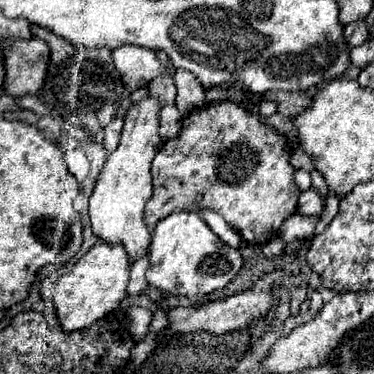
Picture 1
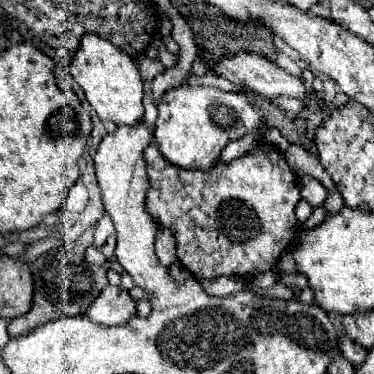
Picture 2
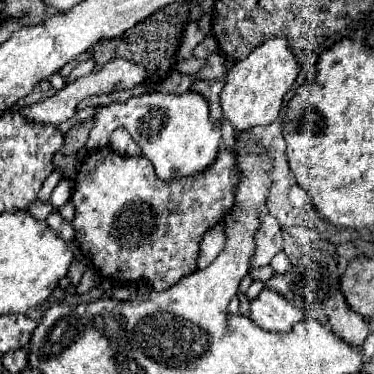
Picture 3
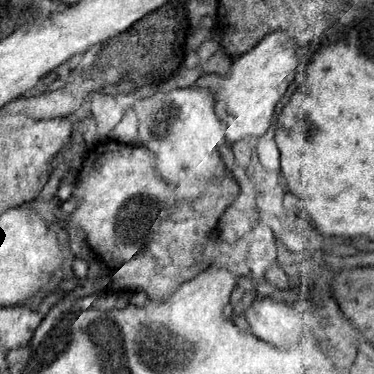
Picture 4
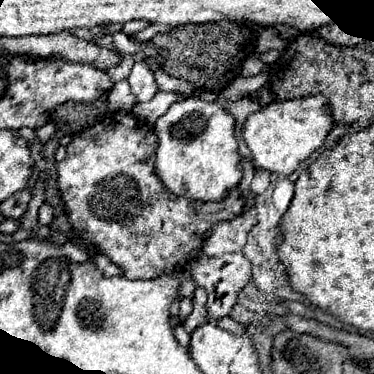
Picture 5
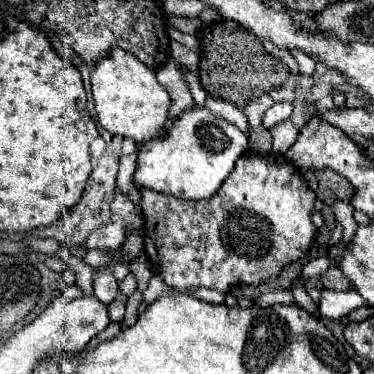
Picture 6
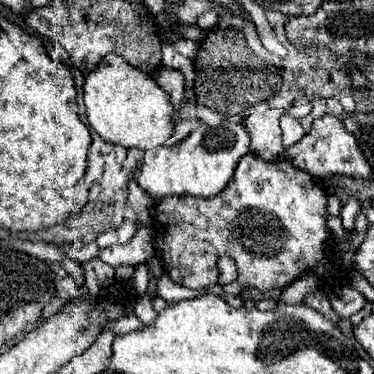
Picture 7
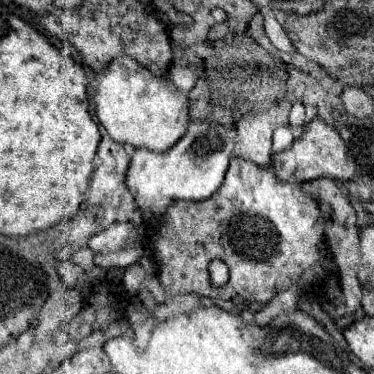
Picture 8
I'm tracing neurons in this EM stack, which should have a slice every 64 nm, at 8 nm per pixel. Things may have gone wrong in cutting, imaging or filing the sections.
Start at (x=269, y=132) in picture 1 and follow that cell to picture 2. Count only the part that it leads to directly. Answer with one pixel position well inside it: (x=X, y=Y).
(x=235, y=222)

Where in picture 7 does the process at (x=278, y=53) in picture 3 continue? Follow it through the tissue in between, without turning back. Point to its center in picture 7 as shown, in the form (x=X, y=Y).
(x=125, y=106)

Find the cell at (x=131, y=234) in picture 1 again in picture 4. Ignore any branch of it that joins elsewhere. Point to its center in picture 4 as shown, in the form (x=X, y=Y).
(x=147, y=360)

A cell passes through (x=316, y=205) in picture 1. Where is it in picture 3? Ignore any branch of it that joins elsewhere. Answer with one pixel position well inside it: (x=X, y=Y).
(x=61, y=193)

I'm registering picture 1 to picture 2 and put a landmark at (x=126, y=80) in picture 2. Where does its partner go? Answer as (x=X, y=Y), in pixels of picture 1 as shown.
(x=112, y=286)

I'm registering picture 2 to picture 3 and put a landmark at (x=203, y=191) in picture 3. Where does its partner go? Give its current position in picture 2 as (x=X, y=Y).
(x=170, y=191)

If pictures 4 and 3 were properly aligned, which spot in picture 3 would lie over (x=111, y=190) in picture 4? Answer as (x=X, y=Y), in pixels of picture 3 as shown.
(x=104, y=198)

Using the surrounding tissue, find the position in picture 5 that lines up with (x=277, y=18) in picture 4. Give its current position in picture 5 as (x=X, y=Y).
(x=336, y=84)

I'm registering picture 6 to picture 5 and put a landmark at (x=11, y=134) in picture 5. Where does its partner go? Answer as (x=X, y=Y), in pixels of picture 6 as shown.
(x=367, y=222)

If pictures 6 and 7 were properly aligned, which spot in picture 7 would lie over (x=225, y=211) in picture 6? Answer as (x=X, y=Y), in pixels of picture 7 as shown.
(x=234, y=209)

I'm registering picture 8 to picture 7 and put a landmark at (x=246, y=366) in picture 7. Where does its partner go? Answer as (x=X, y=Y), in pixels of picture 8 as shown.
(x=237, y=368)

